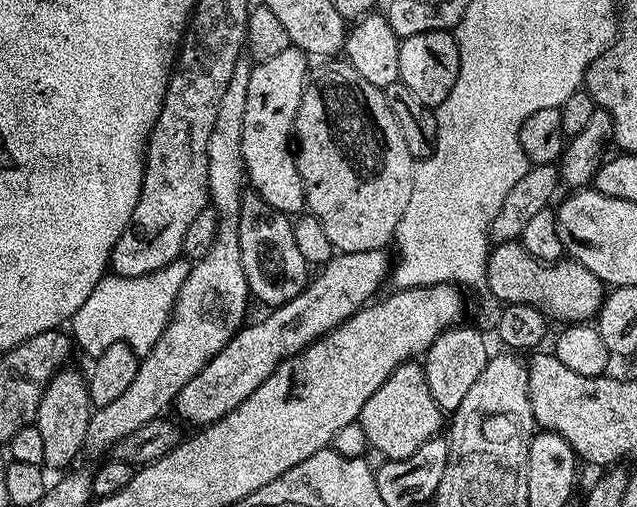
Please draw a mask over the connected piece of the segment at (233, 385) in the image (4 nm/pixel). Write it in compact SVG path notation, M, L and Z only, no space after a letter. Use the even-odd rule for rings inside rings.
M378 248L364 252L340 252L332 255L330 262L318 269L319 277L316 280L314 277L301 294L297 294L289 302L272 307L268 311L271 313L264 320L259 320L256 324L244 323L243 327L236 332L235 337L201 371L193 374L193 378L189 378L189 382L185 382L185 386L181 386L181 390L175 395L173 412L176 412L185 423L192 424L195 427L192 429L195 430L202 430L207 425L225 418L225 414L229 414L234 408L241 406L241 402L245 402L245 398L249 398L249 394L253 394L253 390L257 390L257 386L261 386L265 382L265 378L269 378L269 374L273 374L273 370L277 370L277 366L282 360L298 356L313 341L320 340L322 336L344 324L350 316L364 307L376 295L374 292L386 280L388 283L393 260L392 257L387 257L387 254L384 249Z

